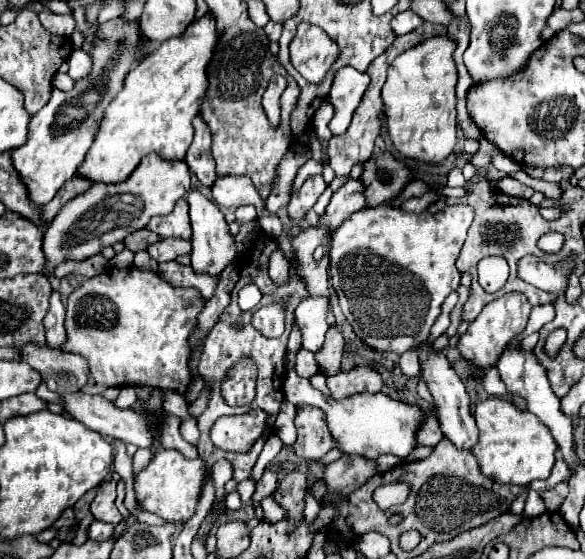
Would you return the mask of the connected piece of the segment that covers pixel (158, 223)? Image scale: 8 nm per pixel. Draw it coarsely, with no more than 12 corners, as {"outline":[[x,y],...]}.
{"outline":[[178,200],[166,216],[154,216],[148,230],[160,238],[192,238],[188,202]]}

